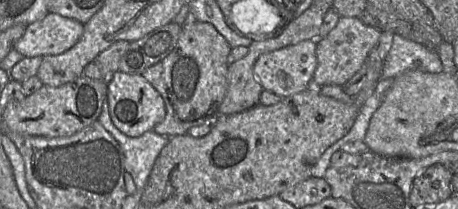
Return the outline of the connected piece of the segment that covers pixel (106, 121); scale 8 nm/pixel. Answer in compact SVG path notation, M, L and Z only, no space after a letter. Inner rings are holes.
M108 88L98 122L115 138L124 153L125 171L129 172L136 184L136 193L144 189L153 165L168 143L169 138L147 131L138 137L130 137L119 131L113 124L108 109Z

